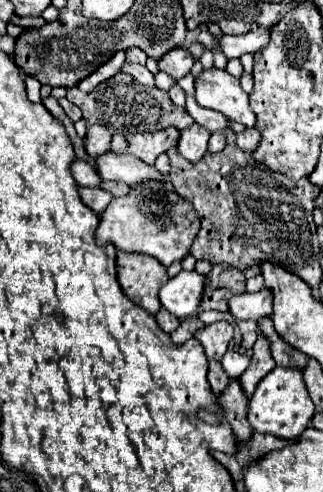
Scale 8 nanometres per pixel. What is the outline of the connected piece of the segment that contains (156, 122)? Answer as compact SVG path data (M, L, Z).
M116 73L108 81L100 83L92 93L82 93L78 87L72 87L68 89L66 99L80 107L86 125L136 125L146 127L146 131L162 131L166 127L174 127L180 131L194 123L186 109L172 105L166 91L160 91L156 87L144 89L144 85L132 81L132 77L126 73Z

